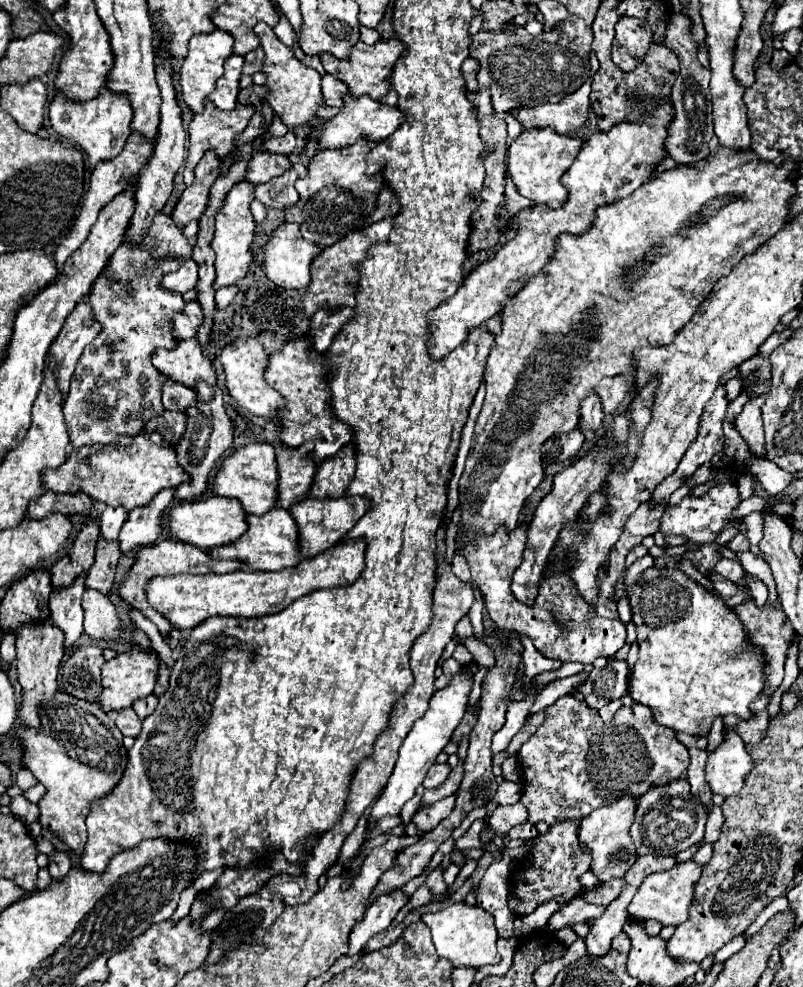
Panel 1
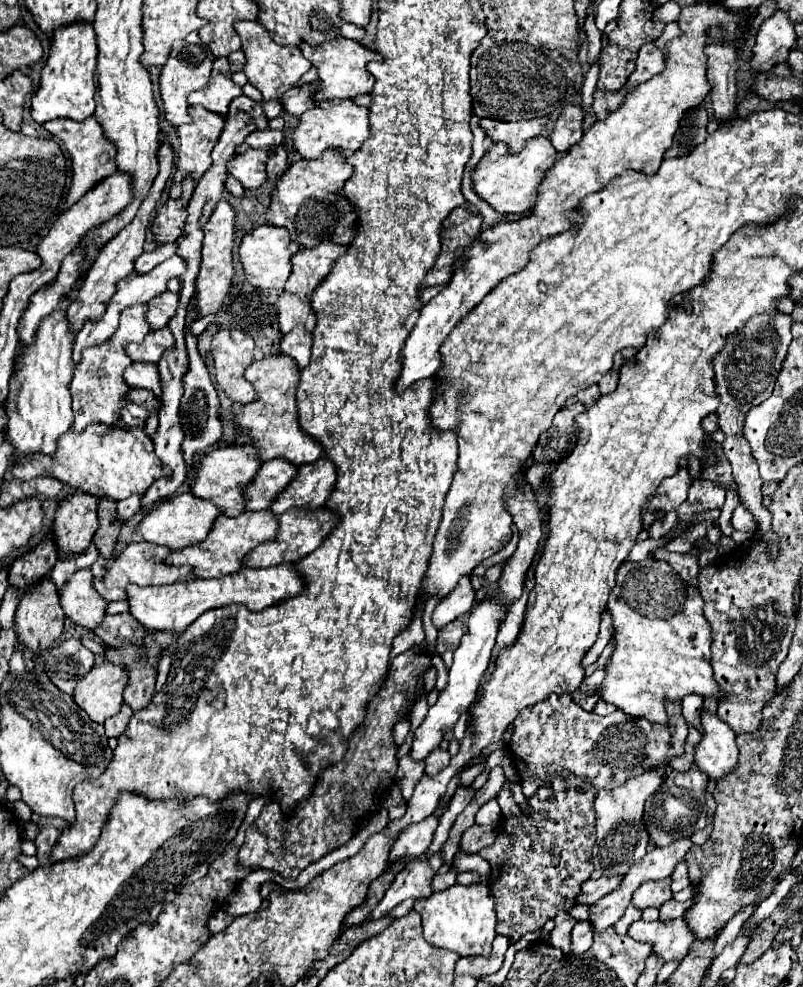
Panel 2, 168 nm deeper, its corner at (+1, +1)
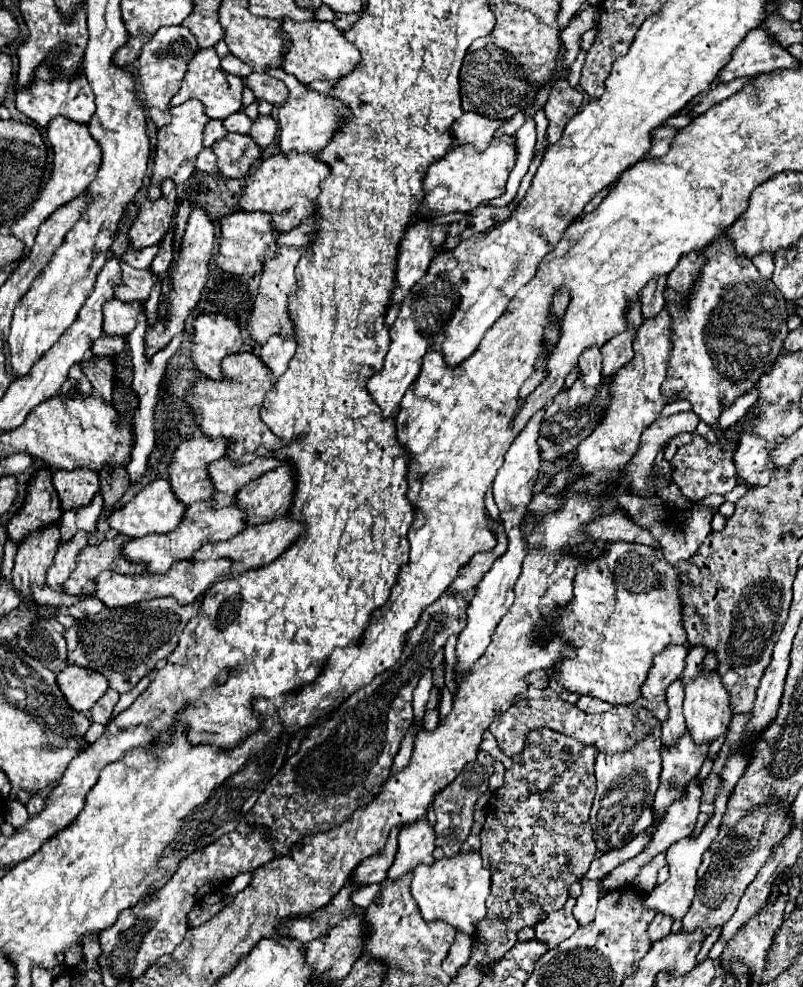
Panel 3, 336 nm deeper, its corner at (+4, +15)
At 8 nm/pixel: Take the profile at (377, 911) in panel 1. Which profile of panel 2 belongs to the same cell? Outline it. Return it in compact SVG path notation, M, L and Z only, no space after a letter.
M411 861L403 871L399 871L387 889L385 897L379 901L377 909L369 915L369 919L381 919L387 915L395 905L405 899L423 899L433 893L431 881L435 873L427 861Z

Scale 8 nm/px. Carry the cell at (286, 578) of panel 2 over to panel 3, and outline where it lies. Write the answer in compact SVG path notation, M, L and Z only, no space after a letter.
M216 559L216 561L180 561L168 573L142 573L142 575L120 575L116 571L104 571L98 577L98 587L94 595L102 599L108 607L126 607L140 601L150 601L156 597L174 597L180 605L194 603L212 583L218 579L234 579L232 575L232 561L230 559Z

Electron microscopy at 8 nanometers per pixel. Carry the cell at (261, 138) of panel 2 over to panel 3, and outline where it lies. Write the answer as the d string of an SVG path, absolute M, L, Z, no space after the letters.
M244 111L232 113L232 117L226 117L226 119L224 119L224 127L226 127L230 133L242 133L242 135L248 135L248 133L250 133L252 123L254 123L254 119L250 119Z

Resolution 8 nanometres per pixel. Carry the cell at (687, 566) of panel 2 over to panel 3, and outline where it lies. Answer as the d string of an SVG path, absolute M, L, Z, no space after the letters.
M616 509L606 517L600 517L592 521L592 525L586 525L588 535L596 537L602 543L614 543L614 541L628 541L628 543L642 543L650 545L654 549L660 549L660 543L650 535L648 529L640 527L632 519L624 515L624 509Z

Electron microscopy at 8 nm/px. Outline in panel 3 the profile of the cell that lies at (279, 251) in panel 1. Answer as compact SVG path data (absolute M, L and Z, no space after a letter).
M236 211L222 219L222 233L220 233L220 249L216 255L216 263L222 271L234 273L234 275L260 275L264 271L262 259L276 257L278 253L278 231L272 225L272 219L268 213L262 211Z

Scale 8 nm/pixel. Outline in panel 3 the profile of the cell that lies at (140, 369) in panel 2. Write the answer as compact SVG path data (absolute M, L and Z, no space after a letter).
M100 337L96 345L92 345L92 353L96 357L114 357L126 349L126 341L122 337Z

